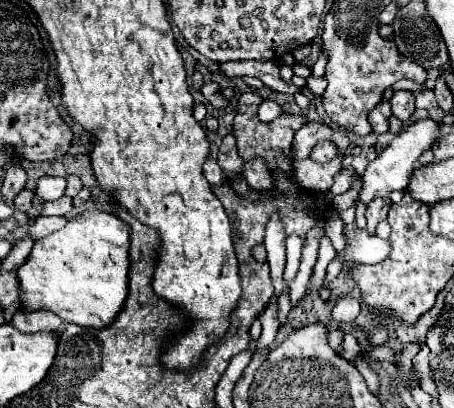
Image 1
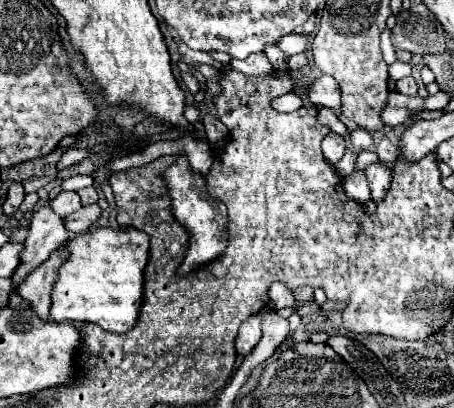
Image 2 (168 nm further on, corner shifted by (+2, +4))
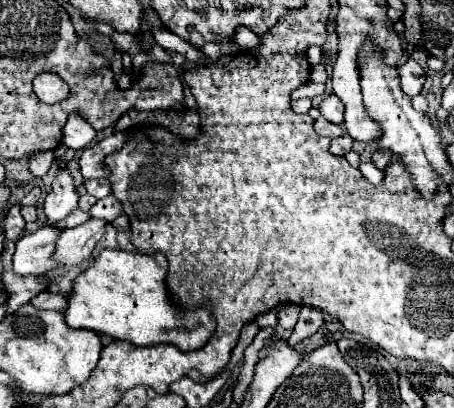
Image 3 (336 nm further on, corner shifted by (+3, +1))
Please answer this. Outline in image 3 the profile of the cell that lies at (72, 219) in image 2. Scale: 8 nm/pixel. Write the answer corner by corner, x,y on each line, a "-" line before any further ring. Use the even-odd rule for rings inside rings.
108,195
108,197
100,199
100,201
96,201
96,205
92,205
92,209
90,209
90,217
104,219
108,223
114,221
116,215
120,215
120,213
122,213
122,205
114,195

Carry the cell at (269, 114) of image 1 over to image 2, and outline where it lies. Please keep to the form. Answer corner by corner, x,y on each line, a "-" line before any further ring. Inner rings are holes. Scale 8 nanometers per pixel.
293,92
283,94
283,96
273,100
273,108
277,112
293,112
293,110
299,110
301,106
303,106
303,100
297,94
293,94

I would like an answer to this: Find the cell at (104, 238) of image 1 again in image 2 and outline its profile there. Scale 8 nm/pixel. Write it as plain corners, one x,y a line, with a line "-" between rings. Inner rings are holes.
99,228
67,242
71,250
53,288
53,322
93,322
123,334
137,324
143,304
143,270
149,262
149,236
139,230

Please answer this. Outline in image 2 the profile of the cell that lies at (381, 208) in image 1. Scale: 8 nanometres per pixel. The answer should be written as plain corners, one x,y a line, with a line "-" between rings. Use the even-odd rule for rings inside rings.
375,162
375,164
365,168
365,174
367,174
369,186
371,186
371,192
373,192
373,200
381,200
387,194
389,186
391,186
393,172
385,164

